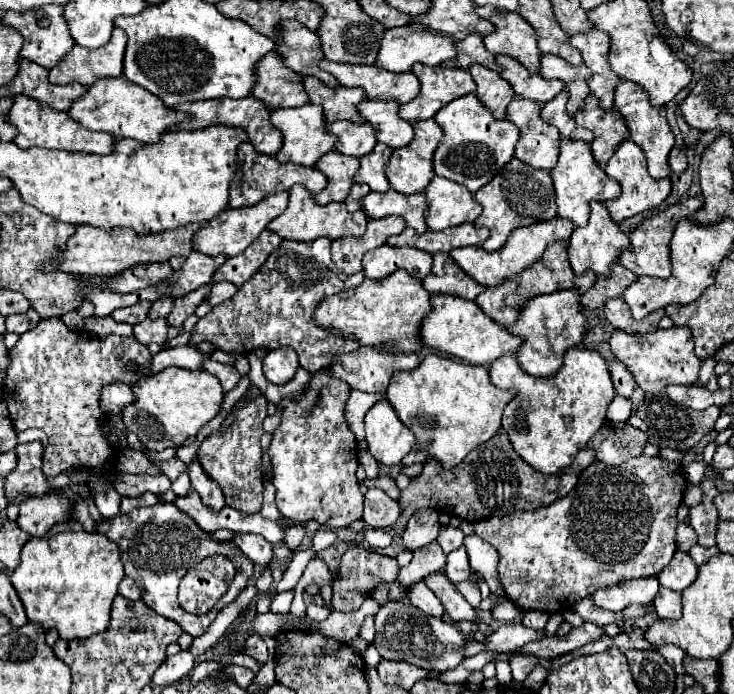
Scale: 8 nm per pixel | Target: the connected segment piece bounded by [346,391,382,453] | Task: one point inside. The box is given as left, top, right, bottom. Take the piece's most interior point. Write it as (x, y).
(359, 402)

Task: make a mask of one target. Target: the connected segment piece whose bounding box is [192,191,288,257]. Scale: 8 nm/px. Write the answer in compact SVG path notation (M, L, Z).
M284 191L278 195L270 195L270 197L262 199L258 205L248 207L248 209L226 209L194 233L194 239L192 239L194 249L204 255L210 255L210 257L220 255L220 253L224 253L226 257L234 257L234 255L242 253L250 243L254 243L254 239L266 229L266 225L272 219L276 219L280 213L284 213L286 205L288 205L288 193Z

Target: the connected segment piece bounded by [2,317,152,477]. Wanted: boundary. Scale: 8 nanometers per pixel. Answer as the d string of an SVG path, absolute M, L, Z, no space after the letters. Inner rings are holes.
M46 317L36 325L36 329L20 335L18 343L10 349L10 367L2 397L16 431L36 427L48 435L50 445L46 447L44 465L48 477L56 477L60 471L72 467L104 469L114 459L118 461L118 453L102 433L106 413L100 407L100 391L104 385L116 381L134 385L152 375L150 365L152 353L132 335L108 335L100 339L86 331L76 333L68 329L60 317ZM130 363L140 365L144 371L130 371Z

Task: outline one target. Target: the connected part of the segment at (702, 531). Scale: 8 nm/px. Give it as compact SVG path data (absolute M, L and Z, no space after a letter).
M700 483L700 487L704 491L704 499L700 505L690 509L690 525L698 533L698 545L712 547L716 543L714 537L716 537L716 523L718 523L716 507L712 505L712 501L718 489L714 485L704 485L704 483Z

